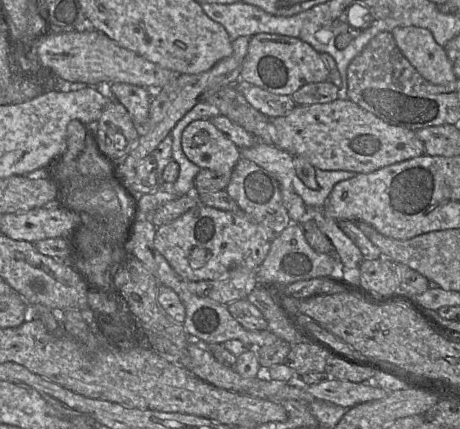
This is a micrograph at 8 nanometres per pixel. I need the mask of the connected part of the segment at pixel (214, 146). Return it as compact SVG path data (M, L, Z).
M208 119L191 122L181 136L185 156L201 169L232 172L240 149Z

